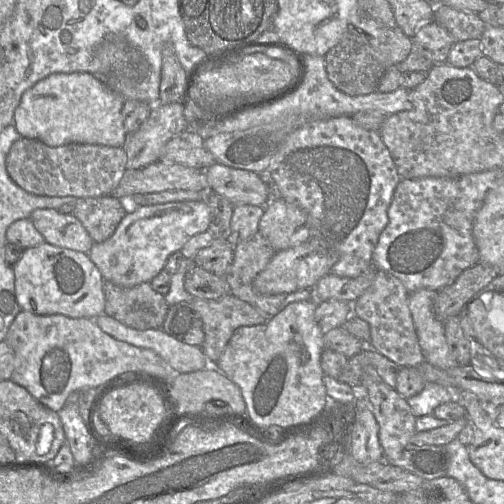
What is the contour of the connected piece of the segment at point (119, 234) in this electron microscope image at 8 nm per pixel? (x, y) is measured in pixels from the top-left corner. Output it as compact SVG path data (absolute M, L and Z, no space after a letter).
M205 201L130 205L112 236L104 242L94 243L88 256L105 281L124 287L150 282L164 269L168 258L181 251L191 237L207 231L210 222L211 212Z

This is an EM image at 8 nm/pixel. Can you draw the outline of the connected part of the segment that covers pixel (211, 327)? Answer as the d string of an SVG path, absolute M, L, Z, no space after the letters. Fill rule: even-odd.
M232 294L217 300L195 298L191 304L203 322L205 338L201 348L206 357L214 362L218 361L238 328L267 321L254 307Z

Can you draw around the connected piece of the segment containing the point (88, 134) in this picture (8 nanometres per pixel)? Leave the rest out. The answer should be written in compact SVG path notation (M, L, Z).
M54 73L25 91L15 110L13 125L22 137L51 147L67 144L124 147L127 140L122 118L125 100L112 85L91 73Z

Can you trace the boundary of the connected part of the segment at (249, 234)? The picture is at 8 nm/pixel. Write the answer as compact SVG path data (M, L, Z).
M236 205L231 219L231 236L228 240L235 246L239 242L252 238L259 230L264 207Z

